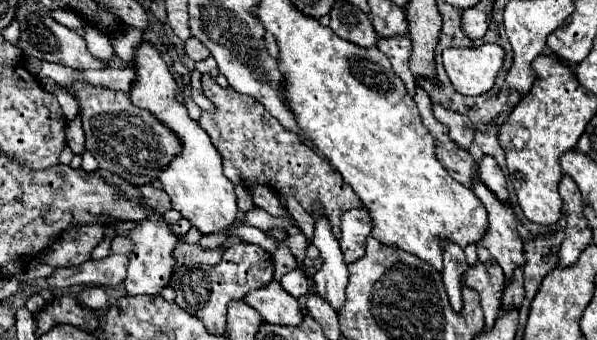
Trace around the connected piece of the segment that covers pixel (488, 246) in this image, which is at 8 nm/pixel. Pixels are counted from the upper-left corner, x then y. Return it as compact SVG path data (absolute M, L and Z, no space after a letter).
M476 182L472 192L482 200L482 204L486 206L488 210L488 222L490 222L490 230L486 232L486 236L476 244L478 246L478 258L482 264L498 264L506 278L512 280L514 276L514 270L516 268L524 268L526 264L526 258L524 258L524 246L522 246L522 240L518 236L518 230L516 230L516 216L512 212L512 208L504 202L498 202L498 198L494 194L490 194L490 190L482 184L482 182Z

